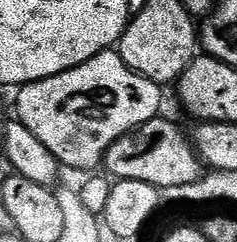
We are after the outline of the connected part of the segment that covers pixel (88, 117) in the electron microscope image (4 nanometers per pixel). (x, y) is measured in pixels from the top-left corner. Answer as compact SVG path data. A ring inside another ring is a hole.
M116 51L96 55L88 63L55 77L23 85L17 93L17 120L56 155L59 166L70 169L97 170L94 168L103 164L108 147L116 139L163 112L163 86L132 72Z

